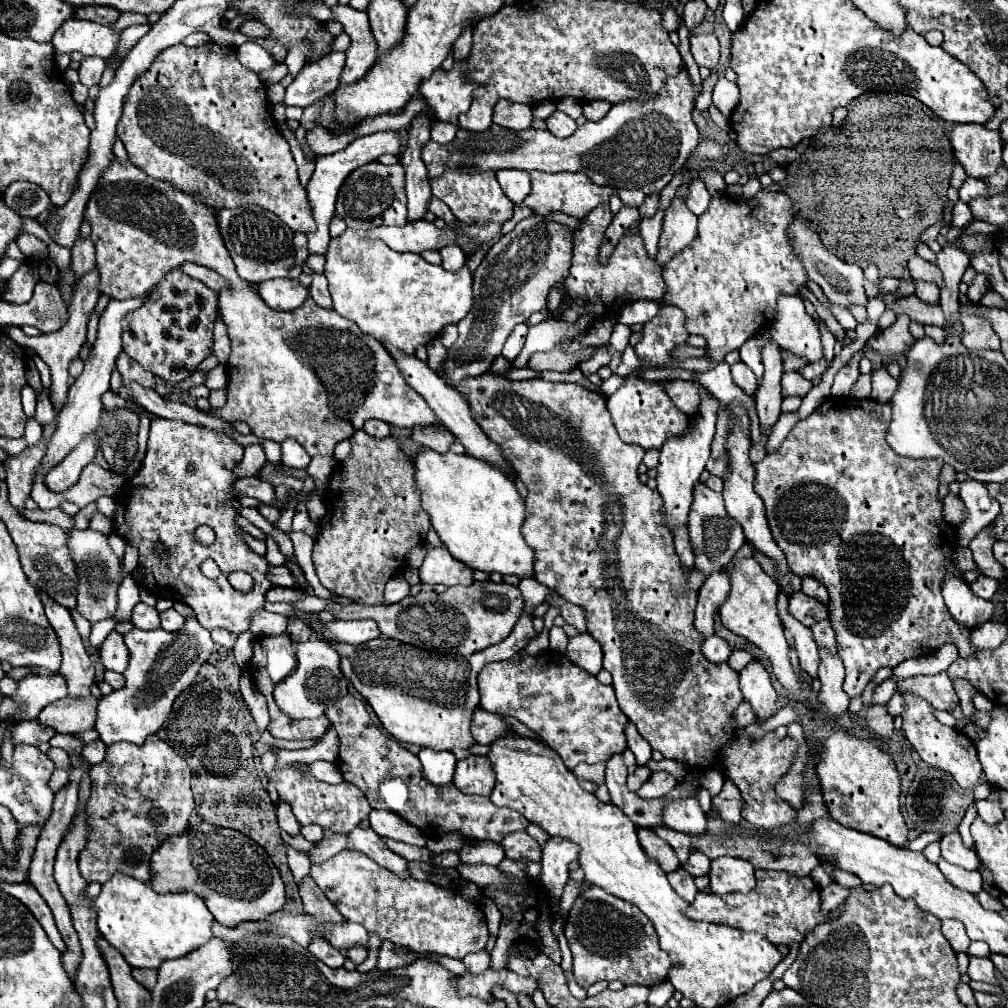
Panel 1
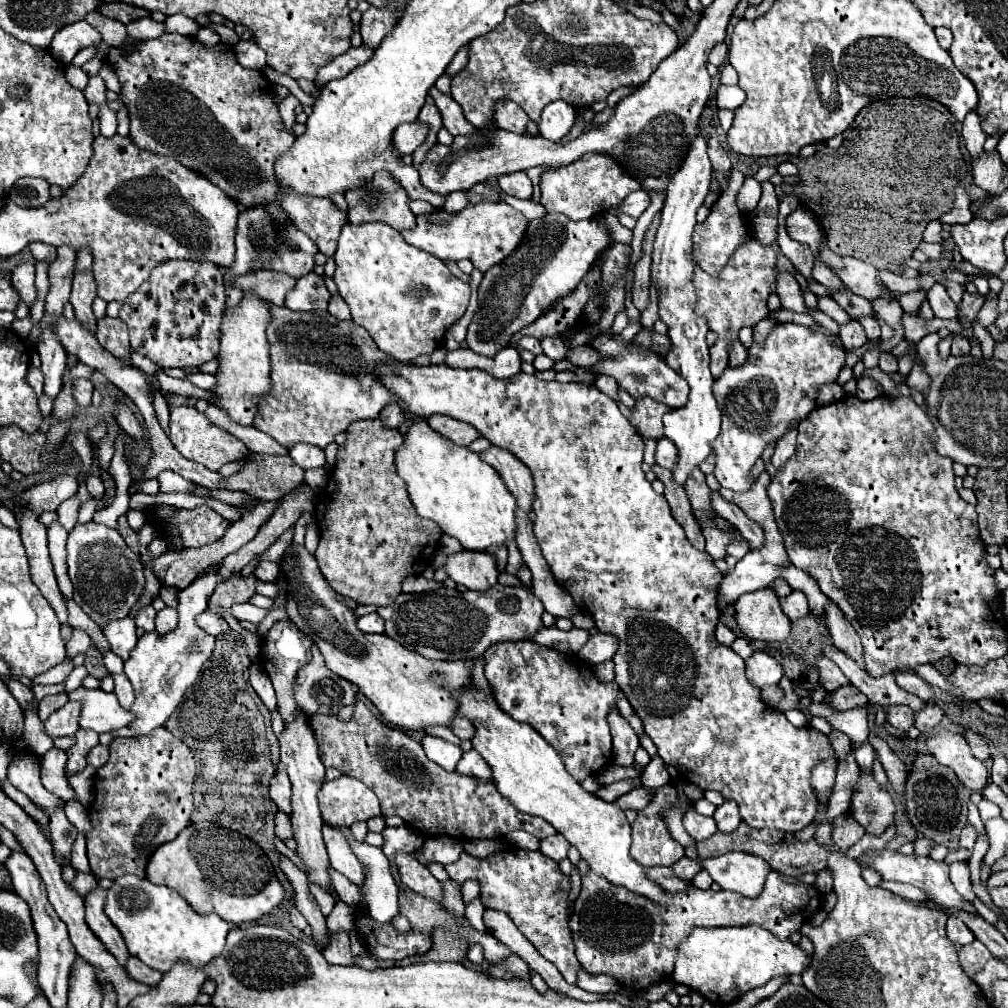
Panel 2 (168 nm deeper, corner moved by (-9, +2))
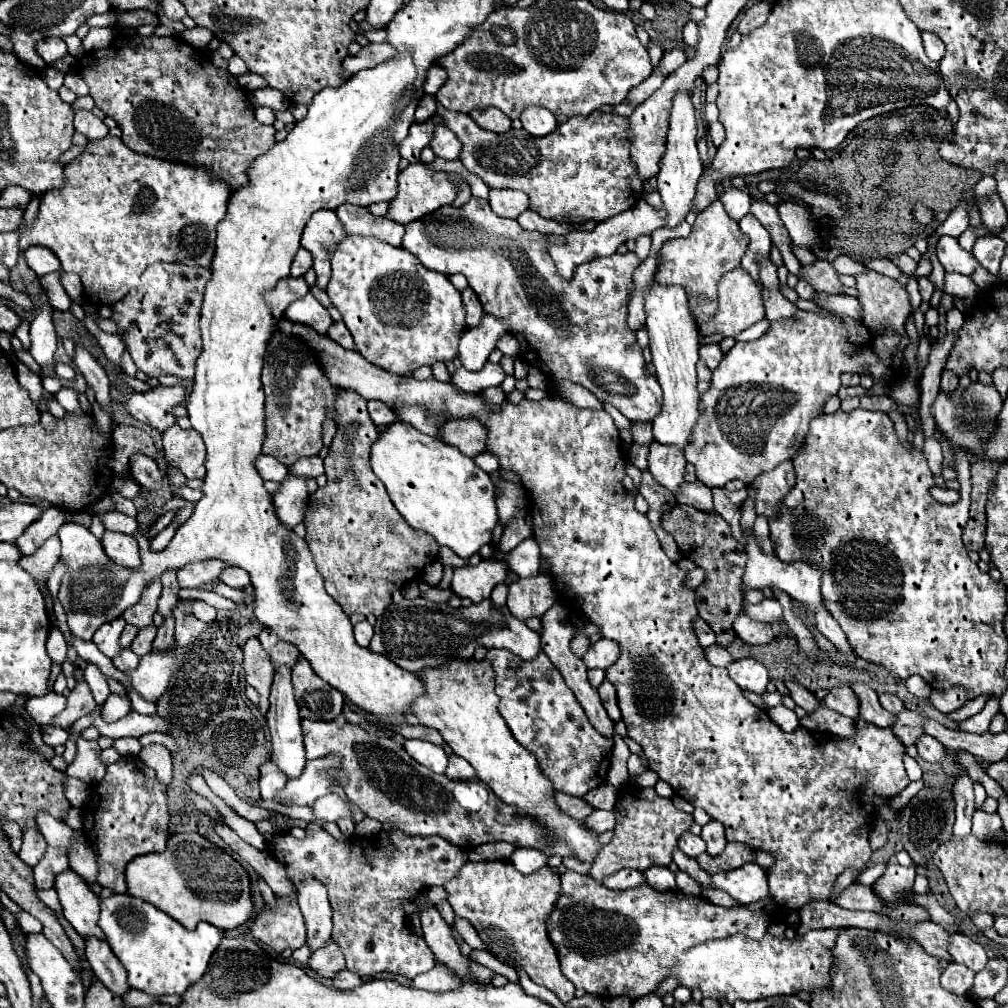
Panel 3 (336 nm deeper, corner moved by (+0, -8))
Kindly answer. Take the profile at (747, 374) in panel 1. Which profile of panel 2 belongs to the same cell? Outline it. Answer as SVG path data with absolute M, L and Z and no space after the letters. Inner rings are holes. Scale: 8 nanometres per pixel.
M734 342L734 346L730 348L730 368L738 368L744 366L748 360L748 352L740 342Z

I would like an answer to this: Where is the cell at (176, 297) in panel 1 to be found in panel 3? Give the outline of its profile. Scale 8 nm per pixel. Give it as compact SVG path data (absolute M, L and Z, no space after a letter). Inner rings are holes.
M155 262L141 274L139 286L113 304L111 318L119 324L123 340L139 372L151 378L161 374L193 378L195 360L201 354L199 312L209 278L209 268L185 266L179 262Z

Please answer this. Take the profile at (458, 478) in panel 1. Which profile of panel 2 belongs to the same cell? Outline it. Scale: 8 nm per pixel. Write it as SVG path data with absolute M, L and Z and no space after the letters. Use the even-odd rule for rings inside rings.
M424 420L410 426L404 446L396 452L396 468L408 484L416 512L422 518L434 520L440 530L456 538L464 550L484 552L488 546L504 546L506 540L516 538L518 504L496 468L468 448L450 446L450 442L434 434Z

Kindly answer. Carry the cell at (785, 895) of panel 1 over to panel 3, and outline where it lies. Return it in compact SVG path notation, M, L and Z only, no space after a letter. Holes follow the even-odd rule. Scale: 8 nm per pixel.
M567 870L565 874L561 874L561 896L555 902L553 912L545 920L545 928L549 932L551 944L557 950L561 972L575 984L575 988L583 988L585 992L597 994L601 998L627 994L631 1000L637 1000L645 994L655 992L659 984L671 976L671 968L675 966L679 954L683 954L685 950L709 940L729 938L737 932L745 934L751 940L761 940L771 920L773 916L765 910L751 912L745 906L723 908L707 902L703 896L685 896L679 890L657 892L647 884L629 890L609 890L595 882L591 876Z

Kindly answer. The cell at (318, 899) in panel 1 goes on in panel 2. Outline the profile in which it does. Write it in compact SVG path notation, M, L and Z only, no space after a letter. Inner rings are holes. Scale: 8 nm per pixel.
M336 932L322 954L330 964L354 964L354 958L350 956L348 932Z

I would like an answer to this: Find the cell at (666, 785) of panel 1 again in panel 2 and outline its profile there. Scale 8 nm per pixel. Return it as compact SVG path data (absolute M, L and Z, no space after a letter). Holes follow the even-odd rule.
M642 786L642 788L632 790L630 794L626 794L626 796L618 798L618 800L616 800L616 804L618 804L618 806L622 806L622 810L626 810L626 808L642 810L642 808L646 808L646 806L652 802L654 792L656 792L654 788L646 788L646 786Z

